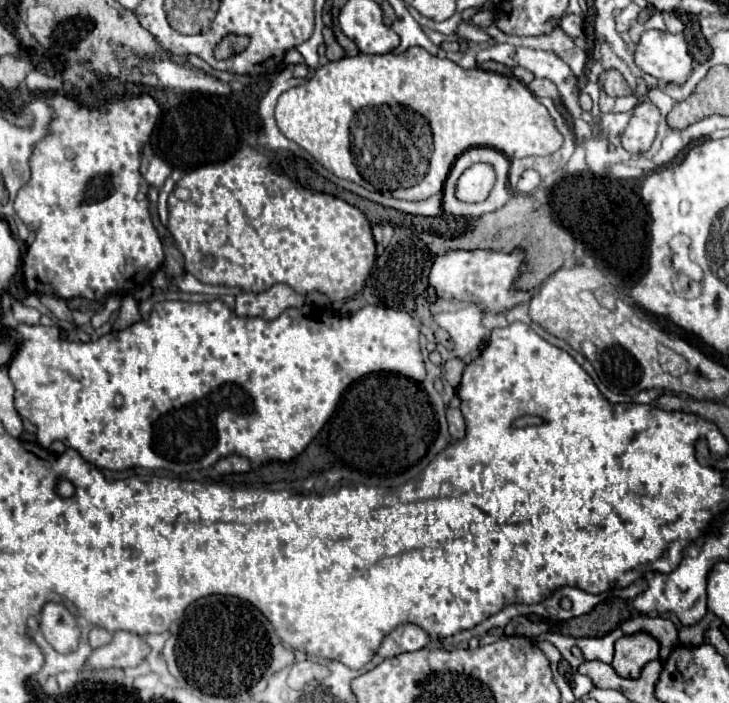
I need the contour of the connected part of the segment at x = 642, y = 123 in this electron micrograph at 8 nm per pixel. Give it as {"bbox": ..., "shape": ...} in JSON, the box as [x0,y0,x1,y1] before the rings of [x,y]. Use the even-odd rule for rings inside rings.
{"bbox":[620,101,660,153],"shape":[[[644,101],[634,107],[634,117],[630,119],[624,133],[620,133],[620,145],[630,153],[646,153],[656,137],[656,127],[660,113],[652,101]]]}

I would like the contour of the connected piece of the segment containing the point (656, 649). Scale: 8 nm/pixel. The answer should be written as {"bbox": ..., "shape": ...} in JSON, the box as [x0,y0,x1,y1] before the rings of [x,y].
{"bbox":[612,633,660,679],"shape":[[[636,633],[616,641],[612,667],[620,677],[636,679],[640,677],[640,669],[644,669],[648,661],[654,661],[658,657],[660,657],[660,643],[648,633]]]}

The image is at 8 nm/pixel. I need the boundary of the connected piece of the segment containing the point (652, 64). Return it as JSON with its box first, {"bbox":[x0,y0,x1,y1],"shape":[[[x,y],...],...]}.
{"bbox":[634,31,692,85],"shape":[[[644,31],[634,51],[634,63],[662,85],[684,85],[692,73],[686,37],[668,31]]]}

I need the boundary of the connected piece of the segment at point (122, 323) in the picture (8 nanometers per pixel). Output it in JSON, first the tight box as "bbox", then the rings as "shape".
{"bbox":[114,297,142,331],"shape":[[[124,297],[122,301],[122,307],[120,307],[120,315],[114,323],[114,331],[120,331],[120,329],[126,329],[134,323],[142,321],[142,315],[138,311],[138,301],[134,297]]]}

